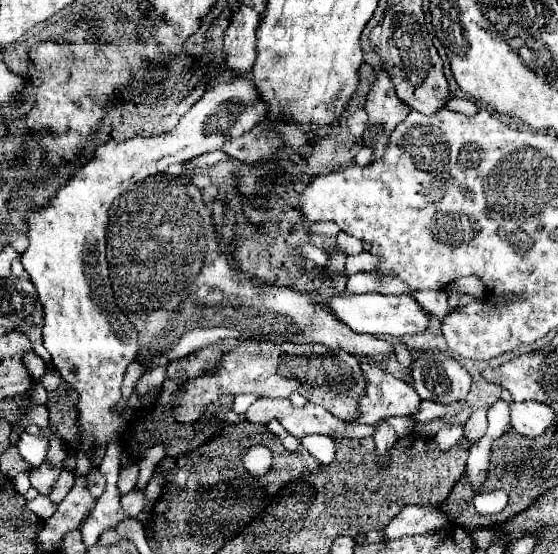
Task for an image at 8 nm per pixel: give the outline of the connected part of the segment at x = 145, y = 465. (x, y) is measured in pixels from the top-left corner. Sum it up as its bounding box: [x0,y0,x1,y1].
[136,445,166,489]

